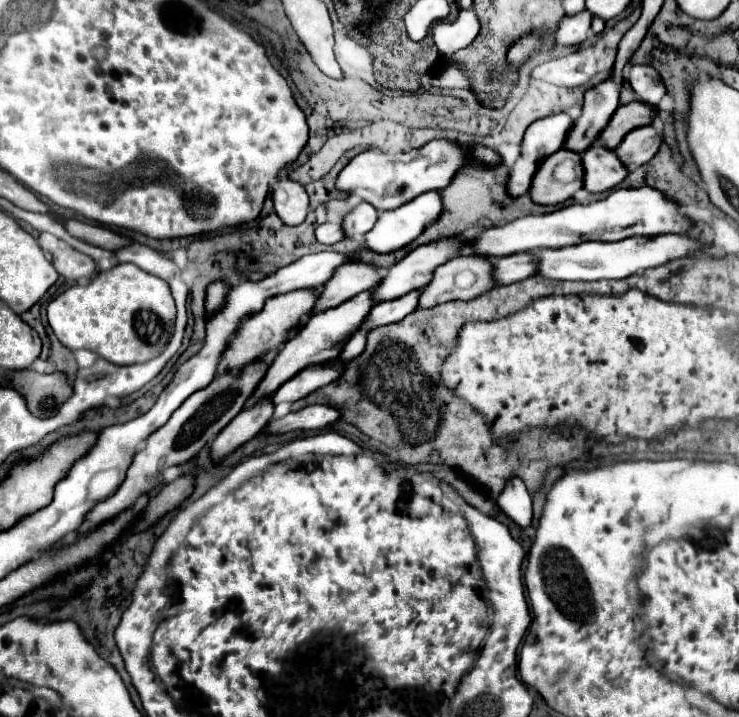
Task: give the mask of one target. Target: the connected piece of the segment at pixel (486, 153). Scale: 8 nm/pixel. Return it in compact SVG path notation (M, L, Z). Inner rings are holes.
M476 146L474 152L468 154L468 158L474 158L474 160L486 164L486 166L494 166L494 164L500 162L500 156L498 156L496 152L492 152L492 150L488 150L488 148L482 148L482 146Z

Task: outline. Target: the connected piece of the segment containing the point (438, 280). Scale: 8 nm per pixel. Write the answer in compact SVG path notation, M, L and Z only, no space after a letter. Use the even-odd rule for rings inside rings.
M456 256L456 258L448 260L446 264L438 266L434 270L430 282L424 288L420 288L416 310L432 308L436 304L450 302L450 300L470 300L472 296L478 296L478 294L490 290L492 286L494 286L494 282L492 282L492 258L486 258L486 256Z

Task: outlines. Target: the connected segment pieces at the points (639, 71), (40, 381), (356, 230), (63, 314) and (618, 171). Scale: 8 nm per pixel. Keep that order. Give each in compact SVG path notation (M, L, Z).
M632 66L628 82L636 92L636 98L650 106L658 106L658 102L666 94L666 86L662 84L658 72L654 72L654 68L650 66Z
M20 370L12 376L14 390L26 400L28 410L38 418L48 418L72 396L72 386L62 372L38 374L34 370Z
M358 204L354 210L350 210L344 216L344 222L342 222L344 236L346 238L364 236L376 224L376 218L378 218L378 212L374 212L374 208L370 208L370 204Z
M134 264L100 272L86 286L72 286L48 304L48 324L70 350L90 350L112 364L138 364L166 350L174 334L176 306L170 286Z
M590 146L582 154L584 164L584 178L582 188L588 192L604 192L620 184L628 170L622 166L622 162L616 158L616 154L602 146Z

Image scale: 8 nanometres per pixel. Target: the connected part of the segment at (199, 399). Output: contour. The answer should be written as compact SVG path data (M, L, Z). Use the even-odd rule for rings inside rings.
M256 360L254 364L244 366L236 374L232 374L232 372L216 374L214 380L206 388L202 388L202 390L194 392L190 398L186 398L184 404L178 410L174 410L170 420L162 428L158 428L138 450L138 454L134 456L134 460L126 472L124 482L114 492L114 496L110 496L110 500L104 500L102 504L96 504L90 510L90 516L86 516L86 524L80 528L80 532L96 528L98 524L102 524L102 520L110 520L110 516L118 516L118 512L132 508L142 496L146 496L150 490L154 490L162 484L164 468L178 466L178 464L184 464L190 458L194 458L206 446L206 442L210 438L214 438L234 416L238 416L238 412L244 410L248 398L258 388L266 370L268 370L268 362Z

